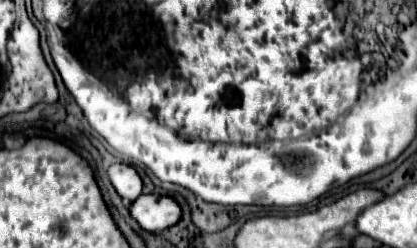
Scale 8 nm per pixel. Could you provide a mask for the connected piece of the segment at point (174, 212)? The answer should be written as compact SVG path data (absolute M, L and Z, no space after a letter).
M141 195L131 205L131 215L145 231L165 231L171 225L179 223L181 207L173 197L167 195Z

